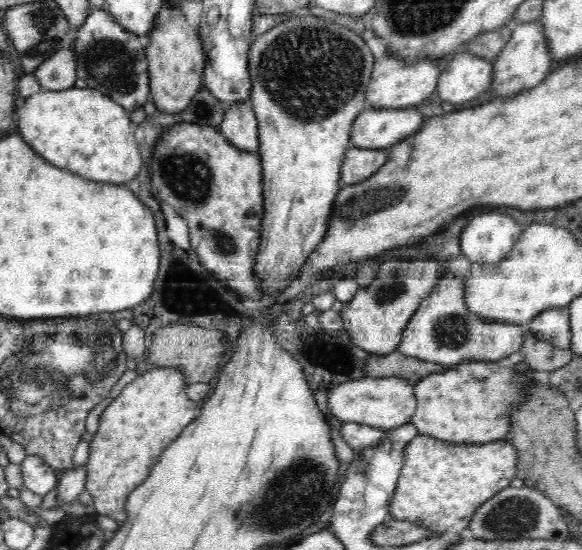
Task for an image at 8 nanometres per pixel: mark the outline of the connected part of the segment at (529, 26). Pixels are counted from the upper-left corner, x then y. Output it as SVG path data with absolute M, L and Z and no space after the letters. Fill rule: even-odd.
M540 18L530 23L518 23L513 27L511 38L505 48L492 60L492 64L495 65L495 77L492 79L490 91L488 90L491 100L516 96L526 89L536 87L549 75L554 58L544 35L546 28Z

